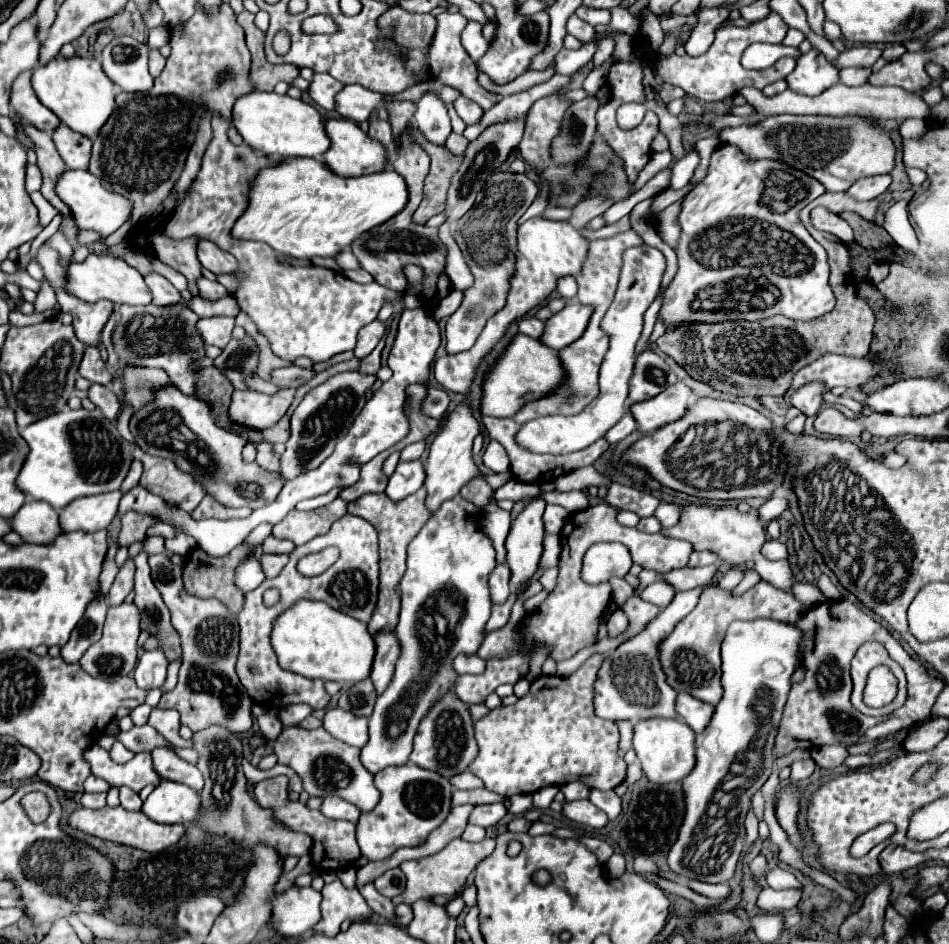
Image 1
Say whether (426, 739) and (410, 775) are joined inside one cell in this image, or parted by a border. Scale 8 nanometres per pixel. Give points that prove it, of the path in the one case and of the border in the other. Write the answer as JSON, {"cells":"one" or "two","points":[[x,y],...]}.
{"cells":"two","points":[[409,763],[432,770],[450,779]]}

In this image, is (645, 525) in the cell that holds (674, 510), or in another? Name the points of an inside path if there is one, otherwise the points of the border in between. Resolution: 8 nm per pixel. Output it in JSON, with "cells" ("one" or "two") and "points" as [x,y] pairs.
{"cells":"two","points":[[654,515],[655,518],[657,518],[657,520],[659,520],[659,522],[661,523],[662,528]]}

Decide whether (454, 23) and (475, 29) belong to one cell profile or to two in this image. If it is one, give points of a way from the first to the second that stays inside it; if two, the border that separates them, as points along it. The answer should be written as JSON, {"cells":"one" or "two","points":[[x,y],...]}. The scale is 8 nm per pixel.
{"cells":"two","points":[[468,21],[467,27],[463,30],[461,36],[462,45],[467,54],[473,59],[473,62],[477,63]]}

